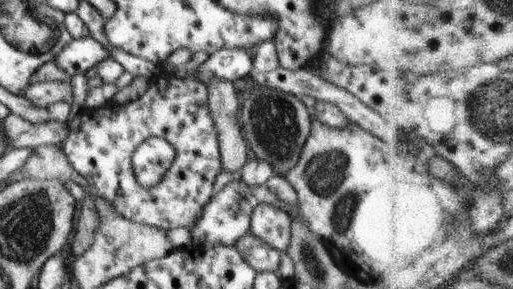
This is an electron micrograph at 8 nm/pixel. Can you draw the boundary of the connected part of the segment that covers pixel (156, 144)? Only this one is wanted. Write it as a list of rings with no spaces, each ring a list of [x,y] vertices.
[[[150,137],[131,152],[132,169],[141,187],[155,186],[169,170],[175,148],[165,138]]]

